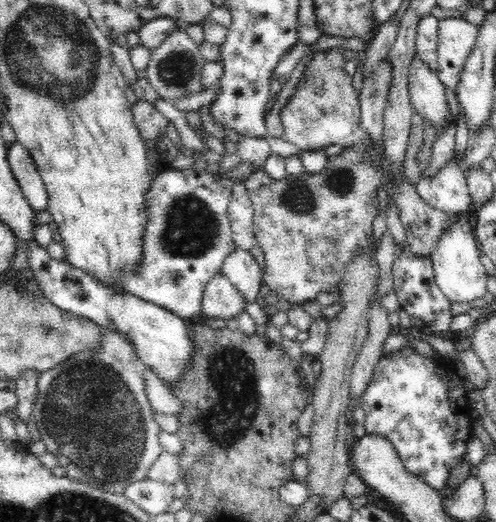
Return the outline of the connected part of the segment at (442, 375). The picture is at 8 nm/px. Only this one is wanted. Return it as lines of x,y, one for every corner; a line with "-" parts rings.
403,345
392,353
381,354
373,368
373,378
358,401
358,406
366,414
366,432
386,438
395,447
405,470
438,491
445,488
451,468
459,464
461,458
466,458
467,448
474,442
472,429
475,420
471,417
473,410
463,386
462,379
450,365
425,357

